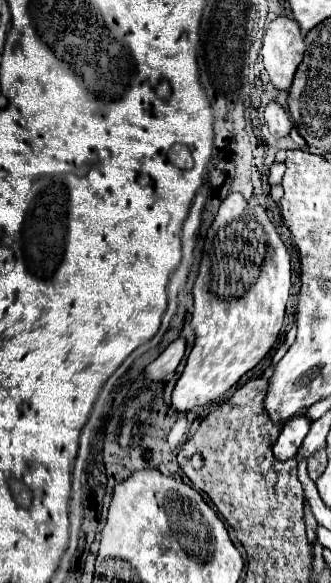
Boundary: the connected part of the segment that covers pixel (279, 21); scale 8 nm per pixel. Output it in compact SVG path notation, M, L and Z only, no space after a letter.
M277 17L269 23L269 29L263 37L263 63L271 77L271 83L281 89L289 91L293 83L293 75L303 61L305 43L299 29L299 23L289 17Z

